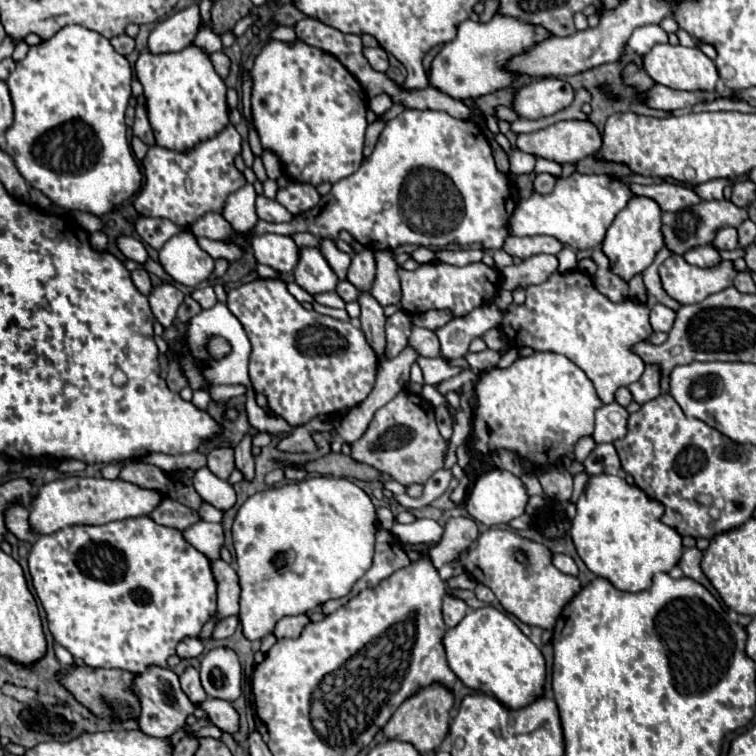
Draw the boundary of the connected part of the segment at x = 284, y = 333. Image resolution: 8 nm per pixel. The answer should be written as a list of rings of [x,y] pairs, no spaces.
[[[257,278],[235,290],[229,290],[227,308],[241,322],[251,342],[249,376],[253,382],[253,390],[263,392],[269,398],[269,406],[279,416],[283,416],[289,426],[297,428],[319,414],[335,414],[355,408],[369,396],[379,364],[363,332],[351,322],[341,322],[315,310],[305,310],[293,298],[293,294],[289,294],[287,284],[277,278]]]

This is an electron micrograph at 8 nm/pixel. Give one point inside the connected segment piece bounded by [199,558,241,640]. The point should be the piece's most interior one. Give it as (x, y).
(228, 590)

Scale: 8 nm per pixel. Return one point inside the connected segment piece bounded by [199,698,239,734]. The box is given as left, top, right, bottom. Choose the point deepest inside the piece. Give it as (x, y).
(221, 713)

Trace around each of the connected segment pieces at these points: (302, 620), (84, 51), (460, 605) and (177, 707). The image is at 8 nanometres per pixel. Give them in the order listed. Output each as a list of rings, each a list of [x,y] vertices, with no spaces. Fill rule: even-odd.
[[[301,614],[301,616],[285,616],[283,620],[277,622],[273,634],[277,638],[295,638],[295,636],[301,634],[301,630],[307,626],[307,622],[309,622],[309,618],[305,614]]]
[[[67,26],[39,46],[31,46],[29,54],[17,62],[15,72],[7,78],[15,122],[5,132],[5,152],[11,154],[19,174],[53,204],[101,216],[141,188],[143,176],[127,142],[123,120],[131,98],[131,78],[133,70],[127,58],[117,54],[107,38],[81,26]]]
[[[445,596],[443,600],[443,618],[445,618],[445,624],[447,628],[455,628],[455,624],[459,624],[459,620],[463,620],[463,616],[469,612],[469,606],[455,598],[455,596]]]
[[[151,666],[145,672],[135,674],[135,684],[131,684],[131,686],[135,688],[135,696],[139,696],[139,704],[141,704],[141,718],[139,718],[141,732],[145,732],[149,736],[167,738],[175,730],[185,728],[185,718],[189,714],[193,714],[195,704],[191,704],[187,694],[181,690],[179,678],[173,670],[161,668],[161,666]]]

